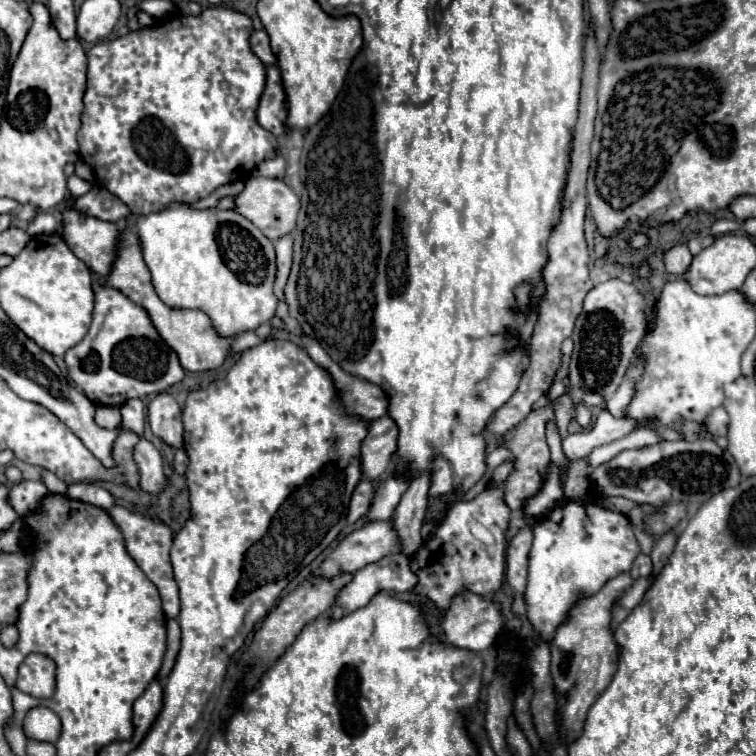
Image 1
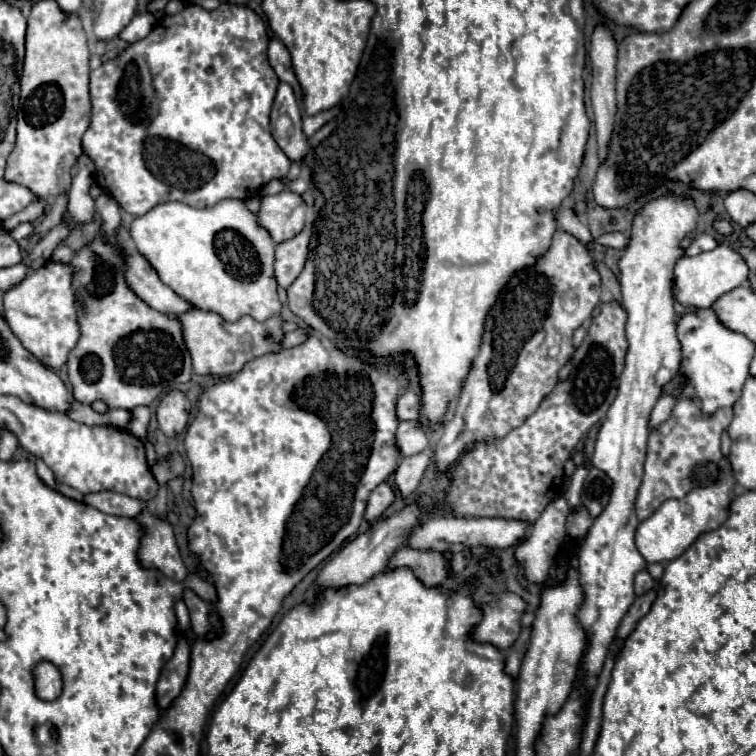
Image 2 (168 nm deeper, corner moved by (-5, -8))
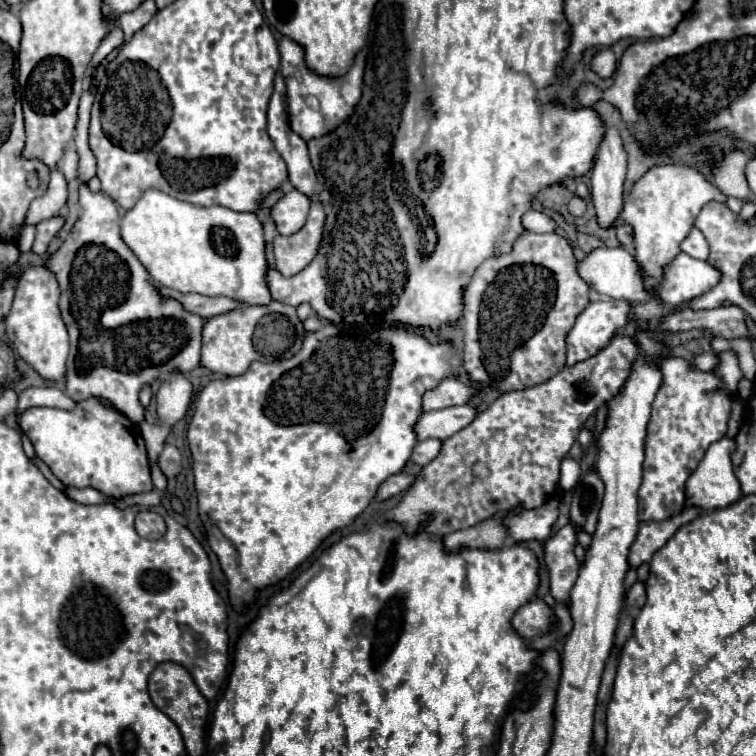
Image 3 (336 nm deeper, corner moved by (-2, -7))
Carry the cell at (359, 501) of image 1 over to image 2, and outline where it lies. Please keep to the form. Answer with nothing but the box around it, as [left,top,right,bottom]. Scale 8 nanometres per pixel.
[365,483,395,521]

